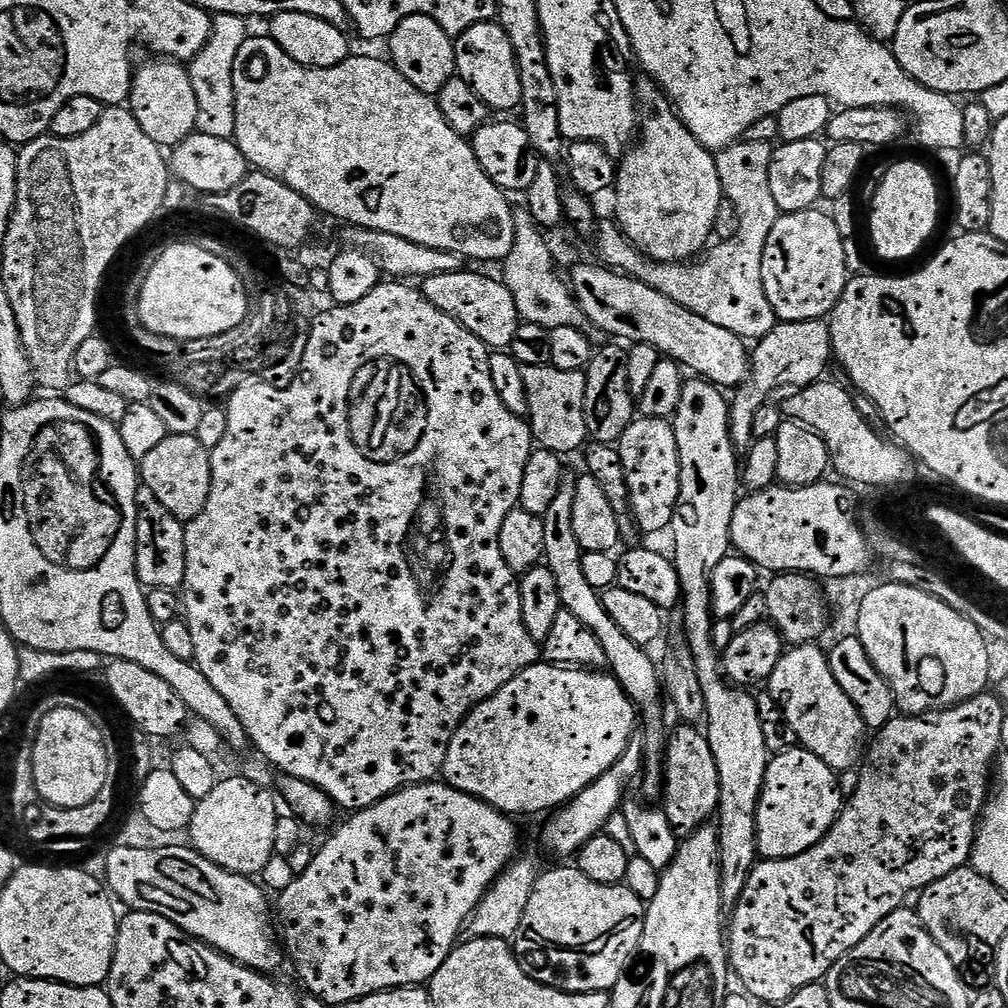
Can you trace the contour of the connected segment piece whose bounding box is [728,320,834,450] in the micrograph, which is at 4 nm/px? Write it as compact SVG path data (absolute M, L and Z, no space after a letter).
M824 320L778 322L770 334L761 336L750 352L750 379L731 397L728 409L732 440L737 449L748 450L753 445L754 416L763 404L769 403L771 392L779 388L799 390L817 383L828 368L828 359L831 361L833 356L832 335Z

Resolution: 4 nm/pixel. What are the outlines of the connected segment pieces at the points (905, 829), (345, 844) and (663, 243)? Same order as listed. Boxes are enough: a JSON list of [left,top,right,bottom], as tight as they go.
[[726,690,1006,1006],[274,782,520,1006],[614,78,725,264]]

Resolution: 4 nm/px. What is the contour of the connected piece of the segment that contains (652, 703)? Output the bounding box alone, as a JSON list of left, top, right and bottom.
[543,479,669,795]

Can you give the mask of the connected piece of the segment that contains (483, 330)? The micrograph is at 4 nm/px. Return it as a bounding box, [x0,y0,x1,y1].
[422,272,521,350]

